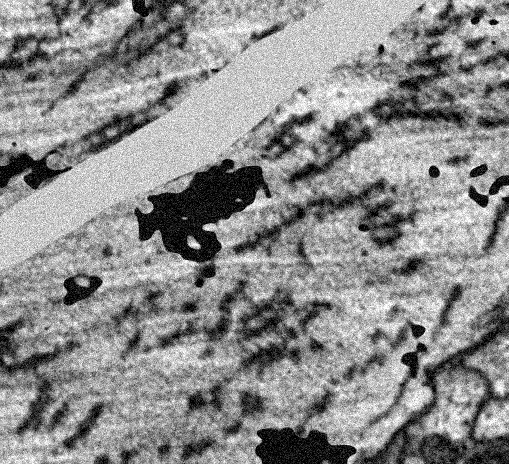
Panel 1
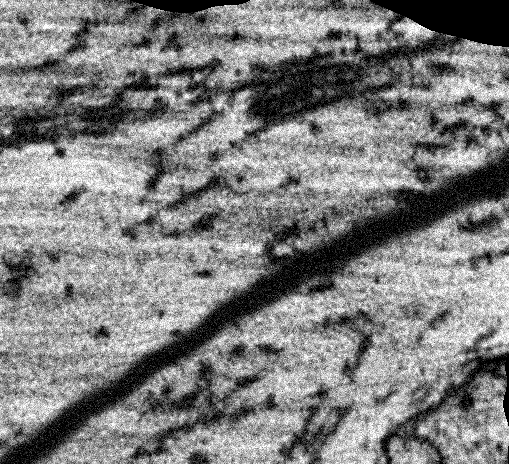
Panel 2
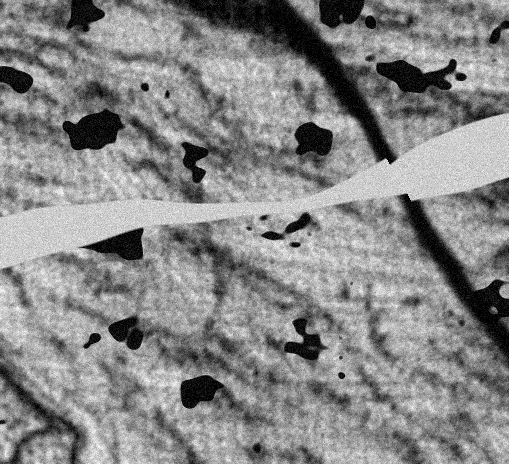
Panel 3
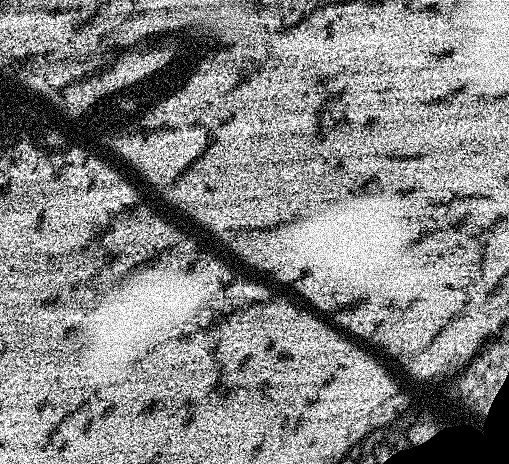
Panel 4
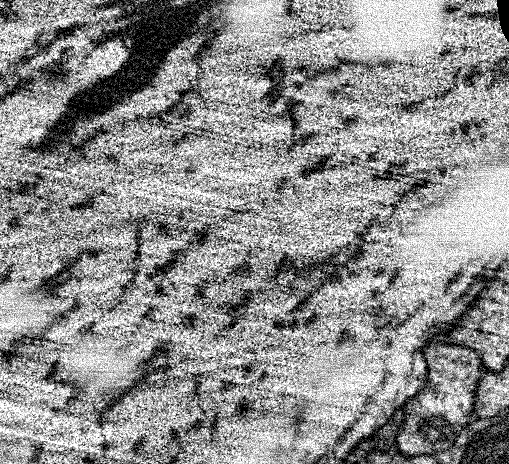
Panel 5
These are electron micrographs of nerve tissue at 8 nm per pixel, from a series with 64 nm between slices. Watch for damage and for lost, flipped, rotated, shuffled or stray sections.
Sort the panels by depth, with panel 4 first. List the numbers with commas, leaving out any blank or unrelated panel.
4, 5, 3, 1, 2

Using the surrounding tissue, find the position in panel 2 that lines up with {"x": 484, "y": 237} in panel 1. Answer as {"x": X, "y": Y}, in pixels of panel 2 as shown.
{"x": 448, "y": 301}

